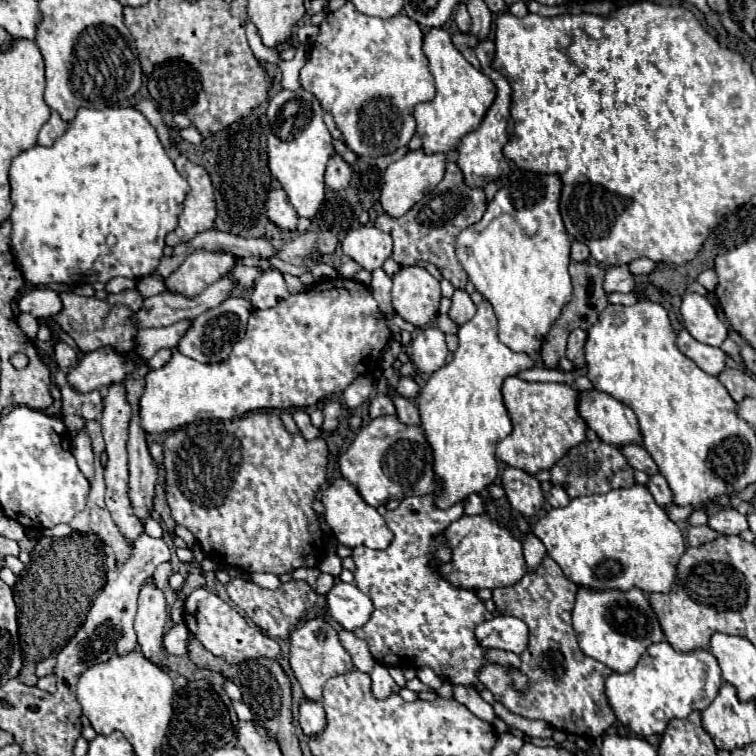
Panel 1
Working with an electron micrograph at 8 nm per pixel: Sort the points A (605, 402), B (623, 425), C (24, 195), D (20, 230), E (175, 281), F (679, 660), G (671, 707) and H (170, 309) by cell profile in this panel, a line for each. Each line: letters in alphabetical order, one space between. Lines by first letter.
A B
C D
E
F G
H

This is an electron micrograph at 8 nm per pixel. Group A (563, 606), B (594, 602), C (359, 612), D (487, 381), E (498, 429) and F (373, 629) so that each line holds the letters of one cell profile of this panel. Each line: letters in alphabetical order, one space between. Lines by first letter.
A
B
C
D E
F

